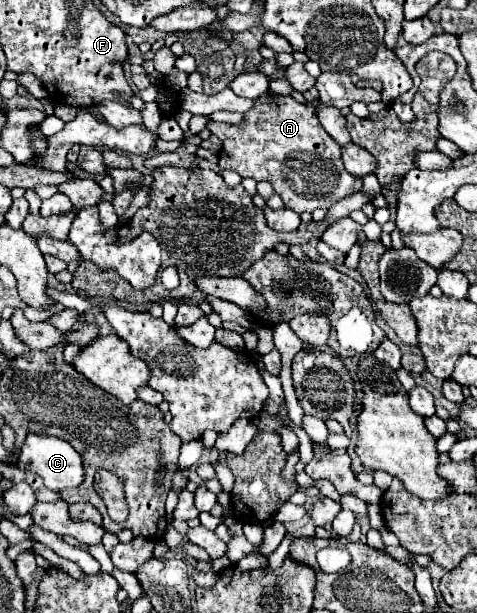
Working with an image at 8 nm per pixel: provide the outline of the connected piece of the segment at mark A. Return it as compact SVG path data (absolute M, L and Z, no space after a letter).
M266 94L244 116L244 126L208 124L208 130L224 144L218 160L220 170L234 170L242 178L254 178L256 182L268 180L286 208L296 214L314 212L316 208L328 210L340 198L362 188L362 182L344 168L340 158L342 148L320 126L316 110L310 104L300 104L290 96Z

